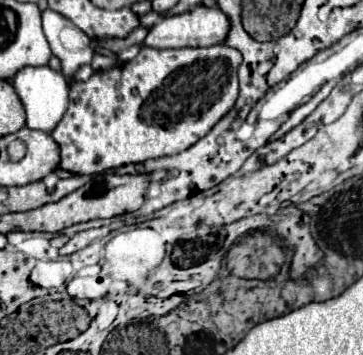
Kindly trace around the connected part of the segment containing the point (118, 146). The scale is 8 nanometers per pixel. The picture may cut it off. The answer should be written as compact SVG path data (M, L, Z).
M223 43L179 49L143 47L129 63L95 71L87 81L73 81L69 107L51 131L59 145L59 169L73 175L93 175L189 149L235 105L239 63L241 53Z

